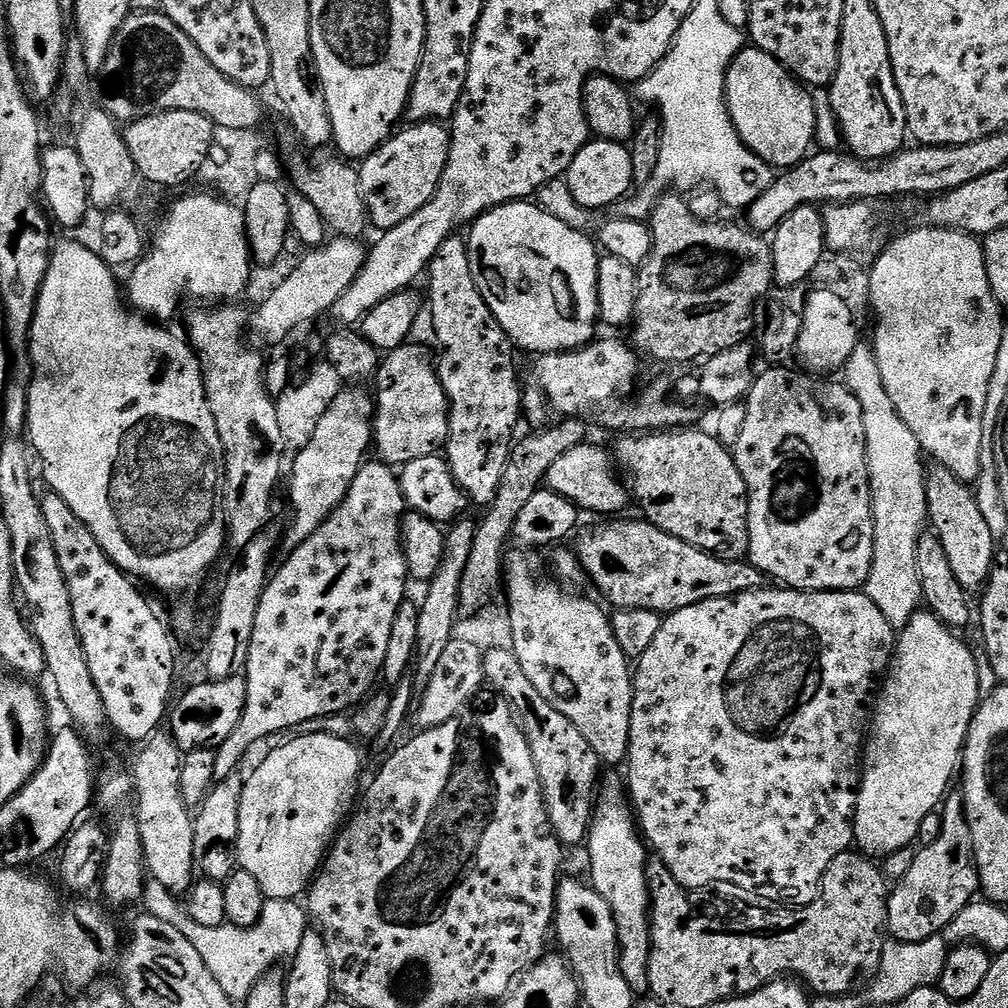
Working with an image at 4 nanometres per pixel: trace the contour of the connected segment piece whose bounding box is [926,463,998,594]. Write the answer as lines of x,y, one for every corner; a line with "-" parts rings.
933,463
927,469
926,479
926,502
928,503
928,520
930,521
931,531
942,542
942,550
946,550
946,562
950,562
950,570
954,570
954,578
970,594
976,594
983,589
988,582
988,576
992,573
994,565
997,563
996,546
998,540
992,536
990,526
987,525
986,519
982,516
977,500
977,493
969,485
963,484
946,466

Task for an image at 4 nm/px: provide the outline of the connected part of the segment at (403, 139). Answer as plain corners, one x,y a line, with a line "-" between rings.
416,122
408,127
412,128
389,136
375,152
364,157
358,168
364,211
369,221
377,224
380,230
398,226
398,222
406,222
410,214
422,210
422,206
430,202
448,161
452,137
443,123

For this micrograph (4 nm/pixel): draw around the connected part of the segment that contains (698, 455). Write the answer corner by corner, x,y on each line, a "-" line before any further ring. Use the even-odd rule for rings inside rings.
685,426
675,430
661,430
659,432
649,432
647,434
620,434
615,437
616,448
614,447
614,456
621,465
624,464
633,472
636,477
633,478
632,484
630,480
630,492
640,503
643,519
648,523
661,528
666,534
674,534
674,538
682,538
682,542
686,542
690,546
694,546
703,552
709,552
711,556
717,556
723,560
743,560
748,555
748,491
746,490
746,482
742,478
742,474
736,465
736,457
722,441
716,439
711,431
699,432
696,426

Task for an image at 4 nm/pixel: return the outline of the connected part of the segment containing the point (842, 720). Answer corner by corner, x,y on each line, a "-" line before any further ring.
765,586
756,592
703,600
701,604
669,612
661,619
658,635
650,642
646,654
638,657
640,669
637,667
634,672
626,792
643,839
684,888
712,890
708,888
715,884
729,884
749,892
756,902
803,908
819,896
820,883
835,865
838,854
849,851
856,838
856,796
860,793
870,701
878,678
887,673
892,663
894,629
863,591
798,592
787,586
772,587
776,588

